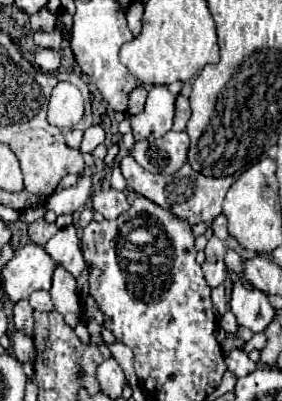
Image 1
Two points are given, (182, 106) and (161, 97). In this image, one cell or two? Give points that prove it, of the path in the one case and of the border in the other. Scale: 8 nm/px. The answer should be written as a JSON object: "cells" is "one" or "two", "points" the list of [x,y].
{"cells":"two","points":[[172,130],[175,115],[176,96]]}

